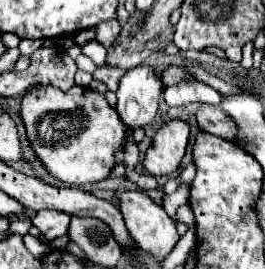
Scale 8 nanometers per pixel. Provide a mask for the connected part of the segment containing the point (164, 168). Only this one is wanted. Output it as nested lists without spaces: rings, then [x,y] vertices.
[[[171,119],[155,133],[151,147],[145,153],[143,169],[155,177],[177,171],[189,143],[189,125],[181,119]]]

